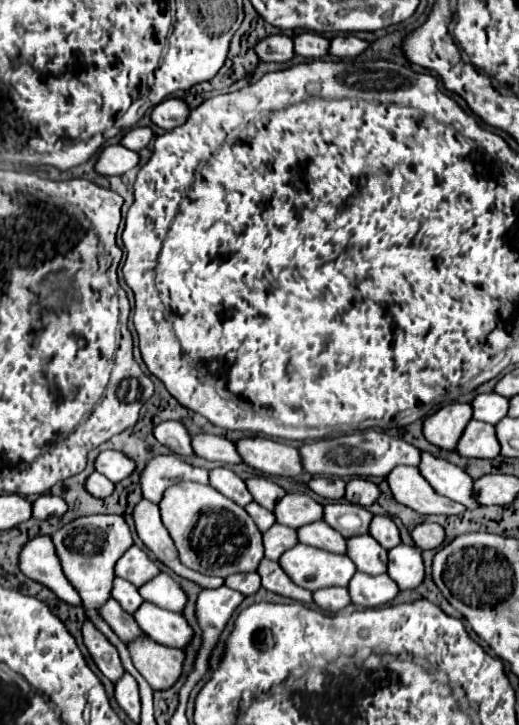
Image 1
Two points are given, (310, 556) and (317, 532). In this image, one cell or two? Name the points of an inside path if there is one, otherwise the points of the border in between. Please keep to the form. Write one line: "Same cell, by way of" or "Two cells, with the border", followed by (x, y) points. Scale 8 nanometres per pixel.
Two cells, with the border (299, 543), (303, 543), (304, 545), (310, 545), (310, 547), (317, 547), (318, 549), (323, 549), (324, 551), (329, 551), (333, 554), (346, 554)

